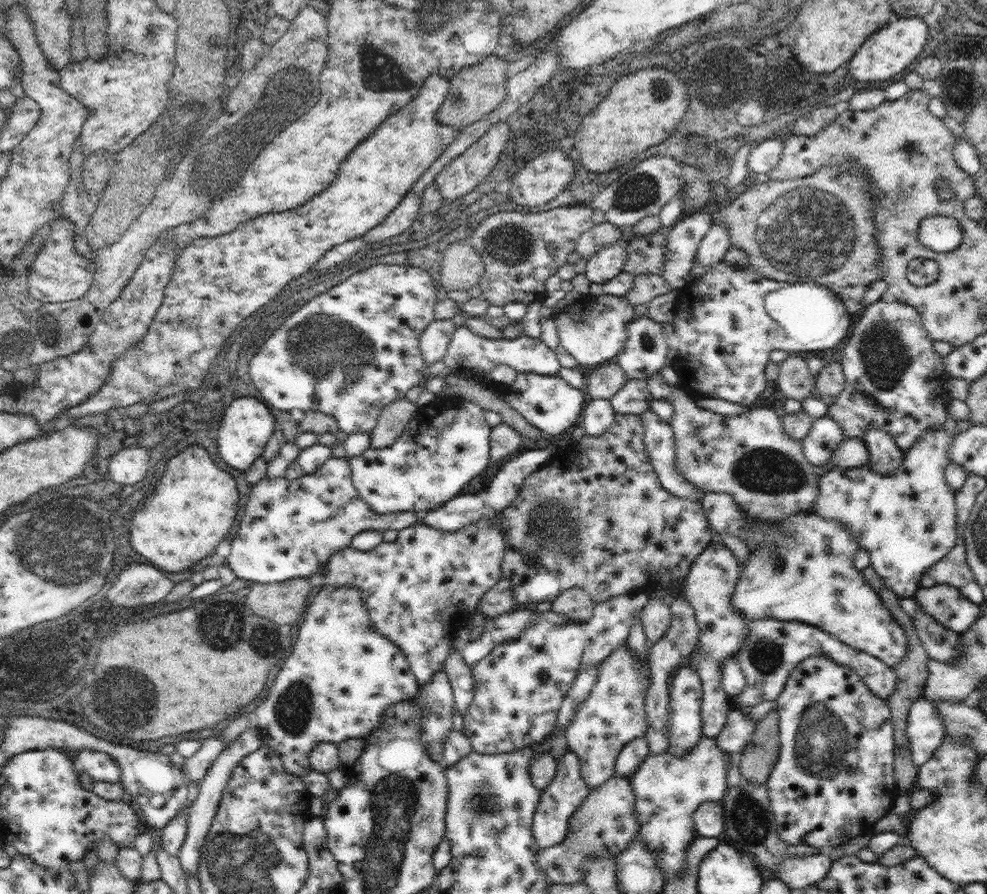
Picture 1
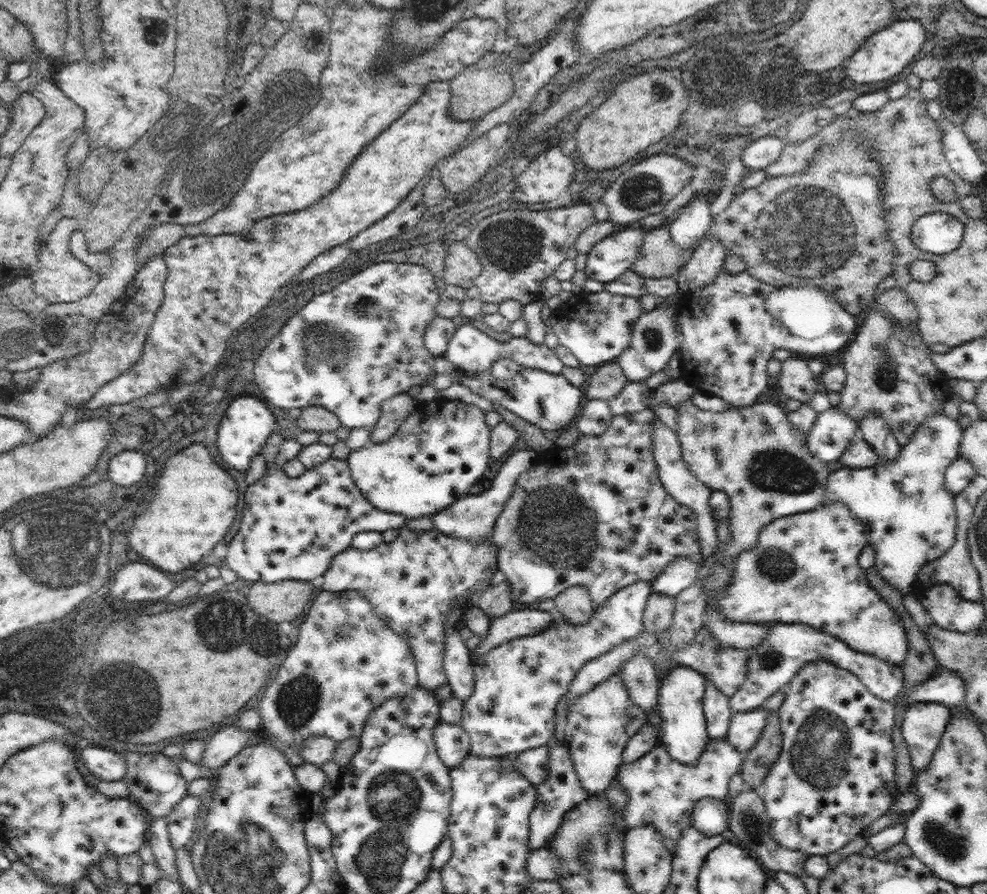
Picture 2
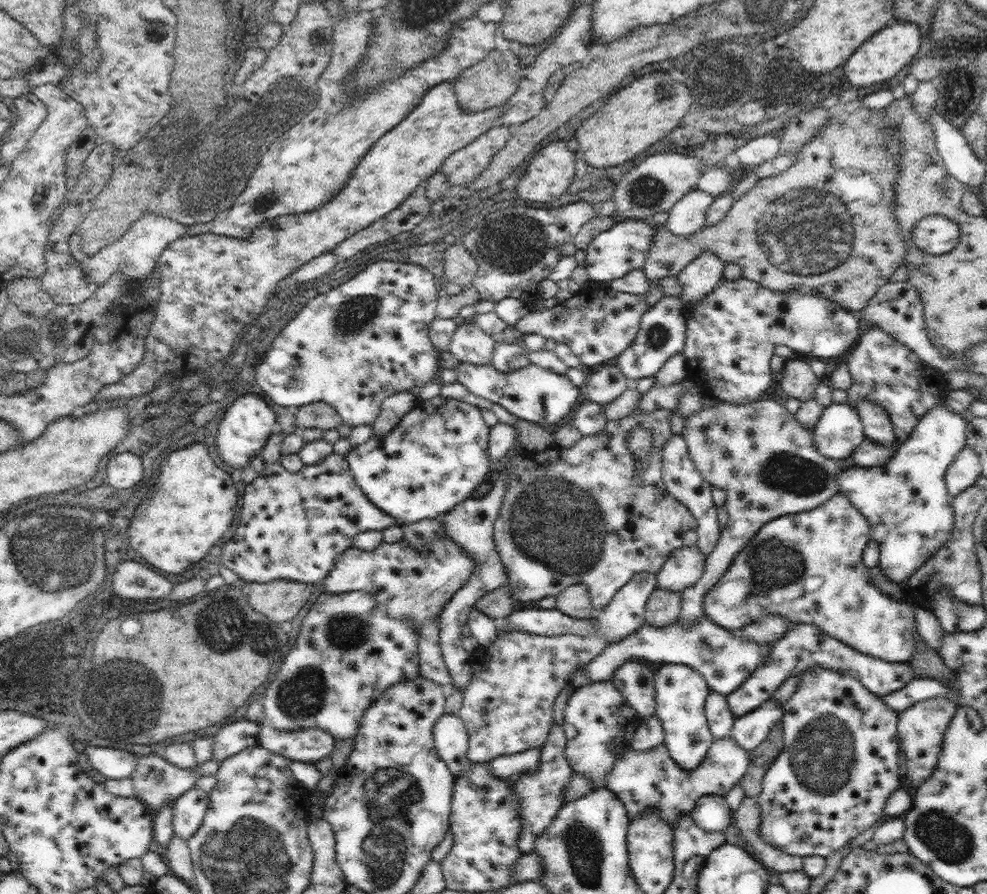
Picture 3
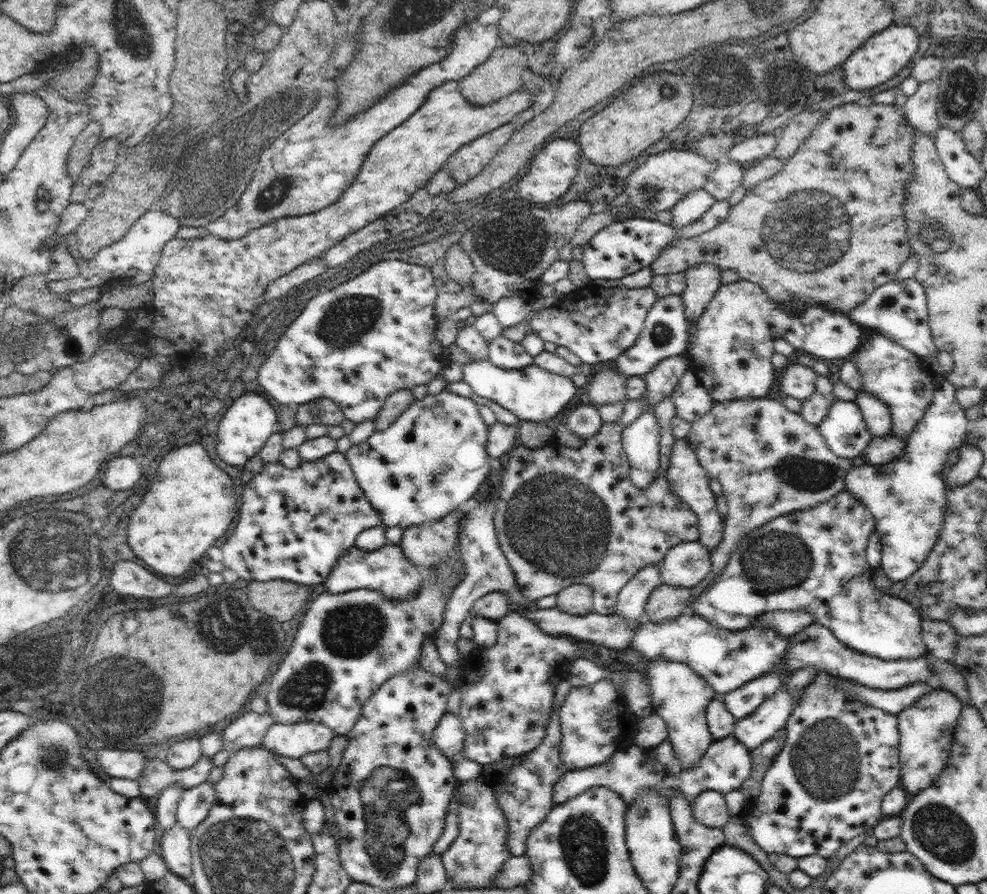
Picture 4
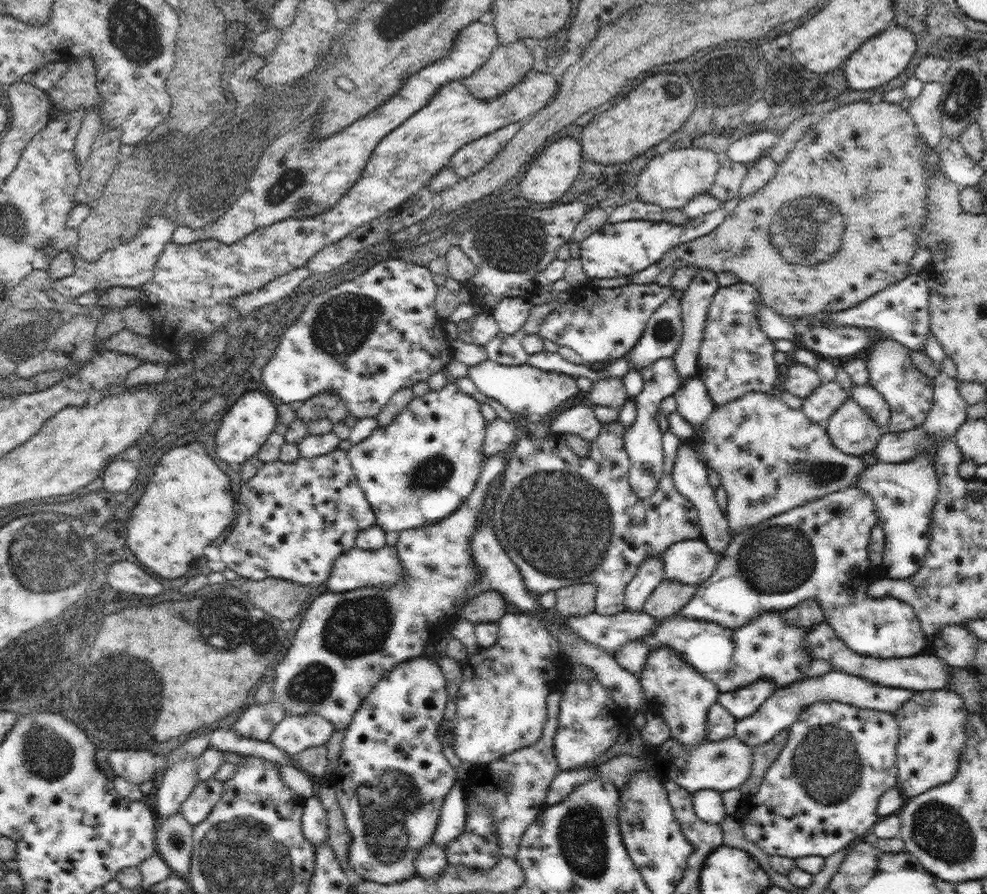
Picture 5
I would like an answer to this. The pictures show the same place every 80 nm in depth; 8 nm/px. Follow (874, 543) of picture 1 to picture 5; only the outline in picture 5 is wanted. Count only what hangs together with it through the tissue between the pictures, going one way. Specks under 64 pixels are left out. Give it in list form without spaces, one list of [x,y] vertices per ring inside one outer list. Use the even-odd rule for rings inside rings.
[[[943,369],[933,378],[933,407],[921,426],[925,436],[945,440],[967,421],[967,403],[958,391],[958,384]],[[918,453],[907,463],[884,464],[883,462],[868,465],[858,477],[858,488],[865,490],[875,506],[879,523],[884,529],[885,546],[883,552],[883,566],[888,571],[888,577],[894,579],[908,579],[923,566],[928,546],[930,545],[930,524],[933,522],[933,508],[938,500],[940,490],[938,475],[935,467],[935,454]]]

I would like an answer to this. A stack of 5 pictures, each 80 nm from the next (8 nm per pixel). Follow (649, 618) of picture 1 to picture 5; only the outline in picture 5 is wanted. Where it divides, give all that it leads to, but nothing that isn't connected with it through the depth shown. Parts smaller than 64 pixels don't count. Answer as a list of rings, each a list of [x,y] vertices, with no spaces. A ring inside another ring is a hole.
[[[665,578],[656,586],[643,610],[662,620],[679,615],[682,607],[694,597],[696,590],[695,584],[682,584],[679,580]]]

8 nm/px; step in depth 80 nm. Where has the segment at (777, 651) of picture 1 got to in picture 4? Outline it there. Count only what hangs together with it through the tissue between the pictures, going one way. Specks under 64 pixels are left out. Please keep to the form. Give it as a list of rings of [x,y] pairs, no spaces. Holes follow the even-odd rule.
[[[814,622],[789,637],[785,658],[784,665],[788,671],[796,671],[802,668],[813,669],[815,672],[825,671],[834,677],[848,678],[870,688],[892,690],[918,683],[935,684],[934,673],[932,673],[932,667],[928,663],[927,656],[894,661],[882,660],[882,658],[848,648],[832,634],[829,628]],[[780,670],[754,677],[740,688],[728,691],[723,699],[726,708],[736,720],[755,712],[768,697],[771,697],[784,684]]]

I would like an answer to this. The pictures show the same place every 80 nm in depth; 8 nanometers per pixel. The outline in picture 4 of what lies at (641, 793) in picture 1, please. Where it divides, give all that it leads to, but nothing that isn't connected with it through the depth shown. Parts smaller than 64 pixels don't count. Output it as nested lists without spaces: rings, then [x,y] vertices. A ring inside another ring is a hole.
[[[733,734],[720,740],[713,740],[699,761],[690,768],[682,768],[674,747],[668,739],[650,749],[643,749],[641,746],[632,744],[626,749],[616,751],[612,758],[598,766],[574,771],[567,770],[554,785],[553,802],[558,806],[586,792],[591,786],[605,786],[617,792],[628,807],[641,792],[649,788],[659,790],[668,801],[675,792],[681,792],[681,796],[692,806],[694,799],[704,790],[716,790],[725,795],[727,792],[739,789],[750,776],[751,768],[751,749],[746,748]]]

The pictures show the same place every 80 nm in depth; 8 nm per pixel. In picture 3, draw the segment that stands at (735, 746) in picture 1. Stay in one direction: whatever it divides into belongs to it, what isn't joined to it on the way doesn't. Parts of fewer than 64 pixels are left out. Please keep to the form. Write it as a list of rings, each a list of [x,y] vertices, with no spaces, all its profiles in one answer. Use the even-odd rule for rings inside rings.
[[[770,698],[754,711],[735,717],[730,736],[750,752],[768,738],[773,726],[781,722],[782,713],[783,704]]]

